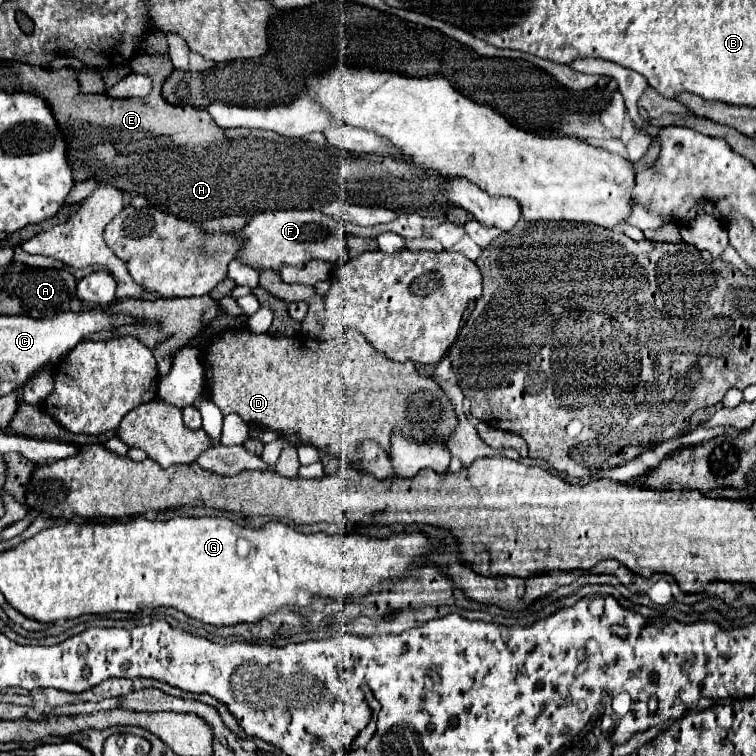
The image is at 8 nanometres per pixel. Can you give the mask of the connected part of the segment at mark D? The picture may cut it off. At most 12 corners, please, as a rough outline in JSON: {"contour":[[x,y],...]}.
{"contour":[[357,330],[223,332],[205,394],[339,460],[447,442],[449,396]]}

